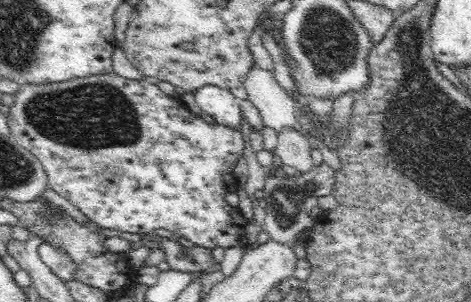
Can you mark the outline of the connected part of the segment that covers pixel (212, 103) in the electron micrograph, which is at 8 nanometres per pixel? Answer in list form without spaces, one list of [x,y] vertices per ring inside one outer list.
[[[203,85],[191,92],[197,106],[203,112],[203,117],[214,124],[223,125],[230,129],[239,128],[242,120],[240,102],[228,89]]]

